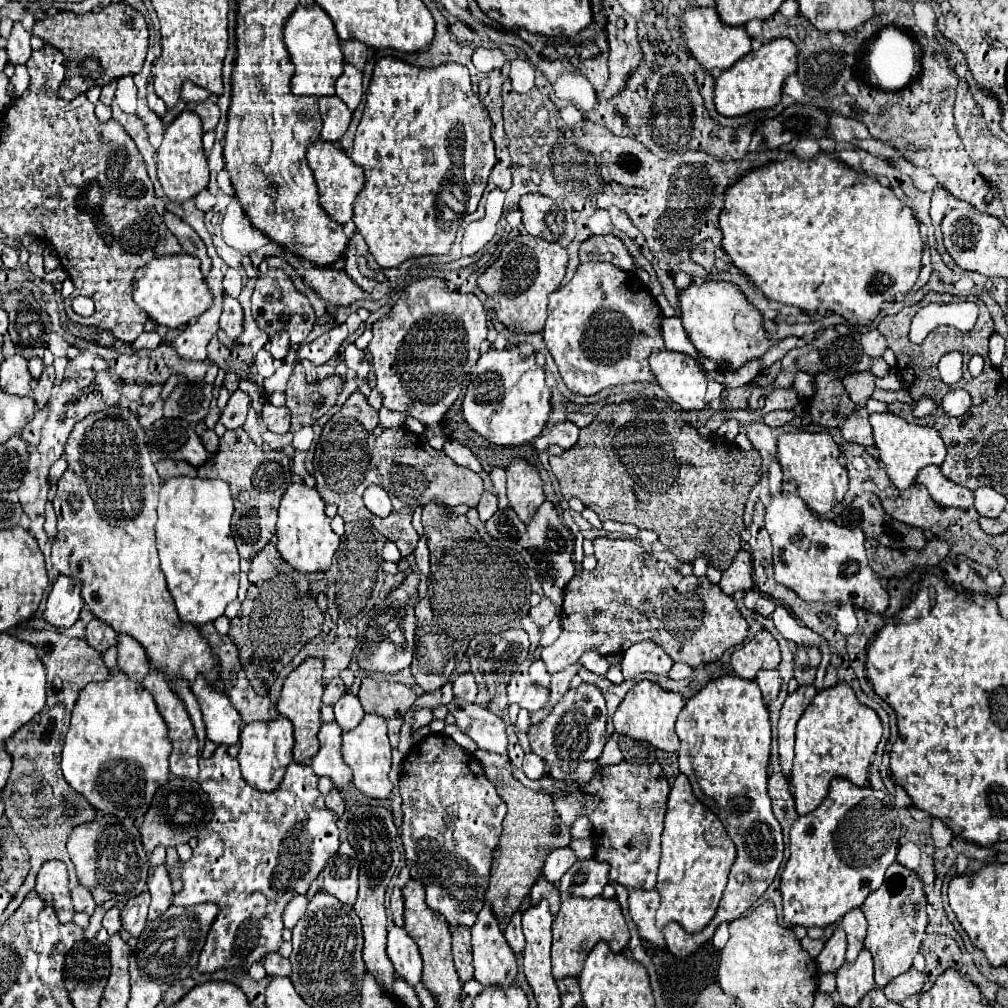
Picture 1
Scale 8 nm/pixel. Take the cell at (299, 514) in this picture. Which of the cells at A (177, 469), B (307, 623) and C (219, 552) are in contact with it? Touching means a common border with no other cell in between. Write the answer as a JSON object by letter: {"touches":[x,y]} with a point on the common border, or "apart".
{"A":"apart","B":{"touches":[294,567]},"C":"apart"}

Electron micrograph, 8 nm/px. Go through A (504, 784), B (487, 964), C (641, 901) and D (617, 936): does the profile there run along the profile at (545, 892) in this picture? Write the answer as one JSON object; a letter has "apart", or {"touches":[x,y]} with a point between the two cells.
{"A":{"touches":[534,883]},"B":"apart","C":"apart","D":{"touches":[559,906]}}

